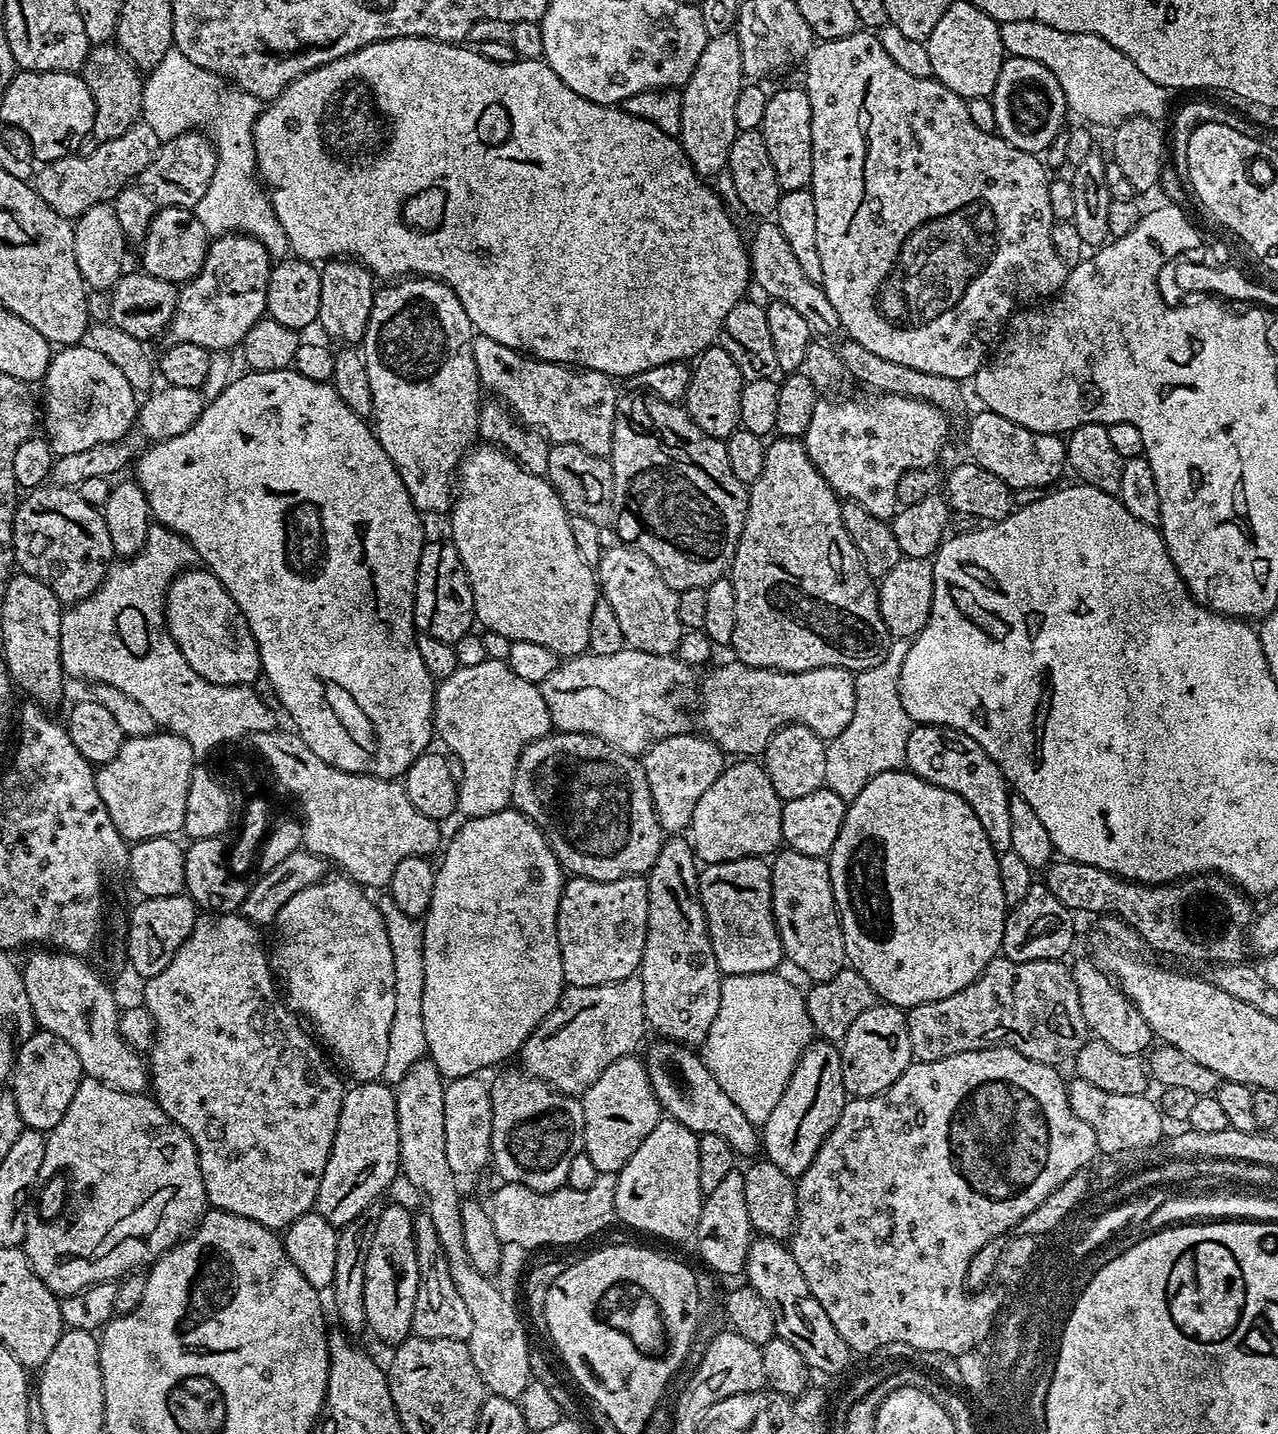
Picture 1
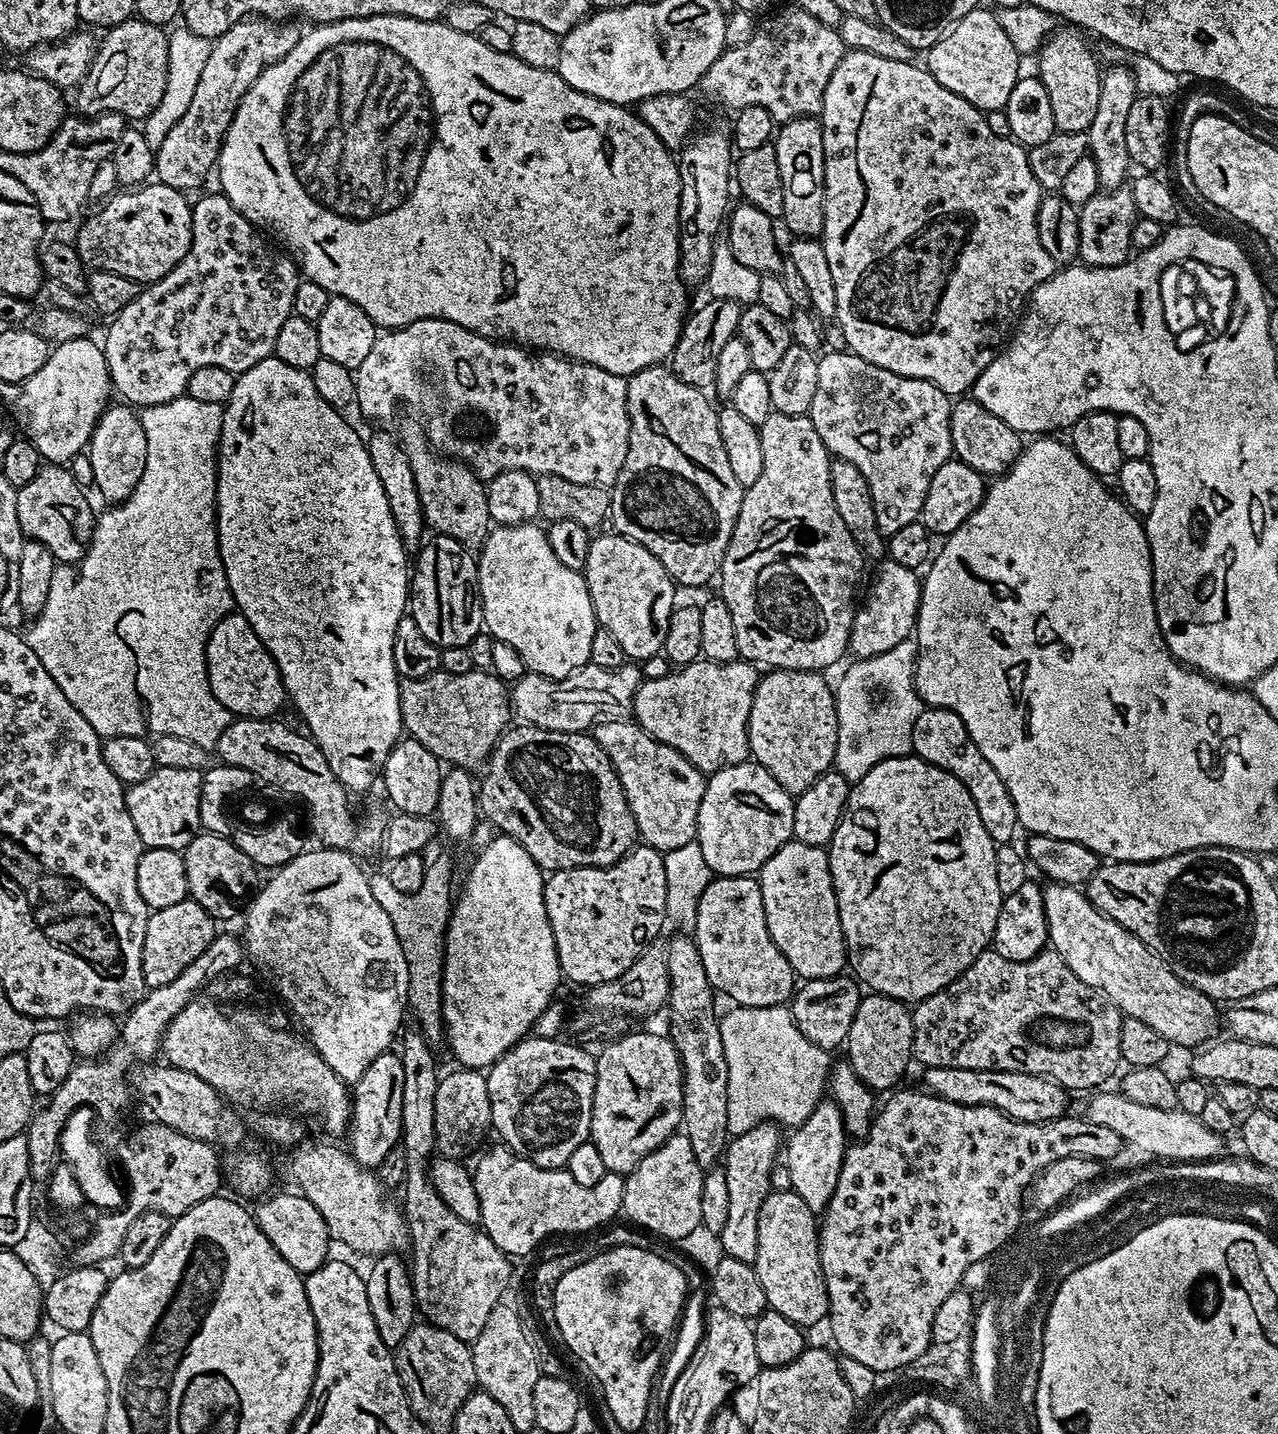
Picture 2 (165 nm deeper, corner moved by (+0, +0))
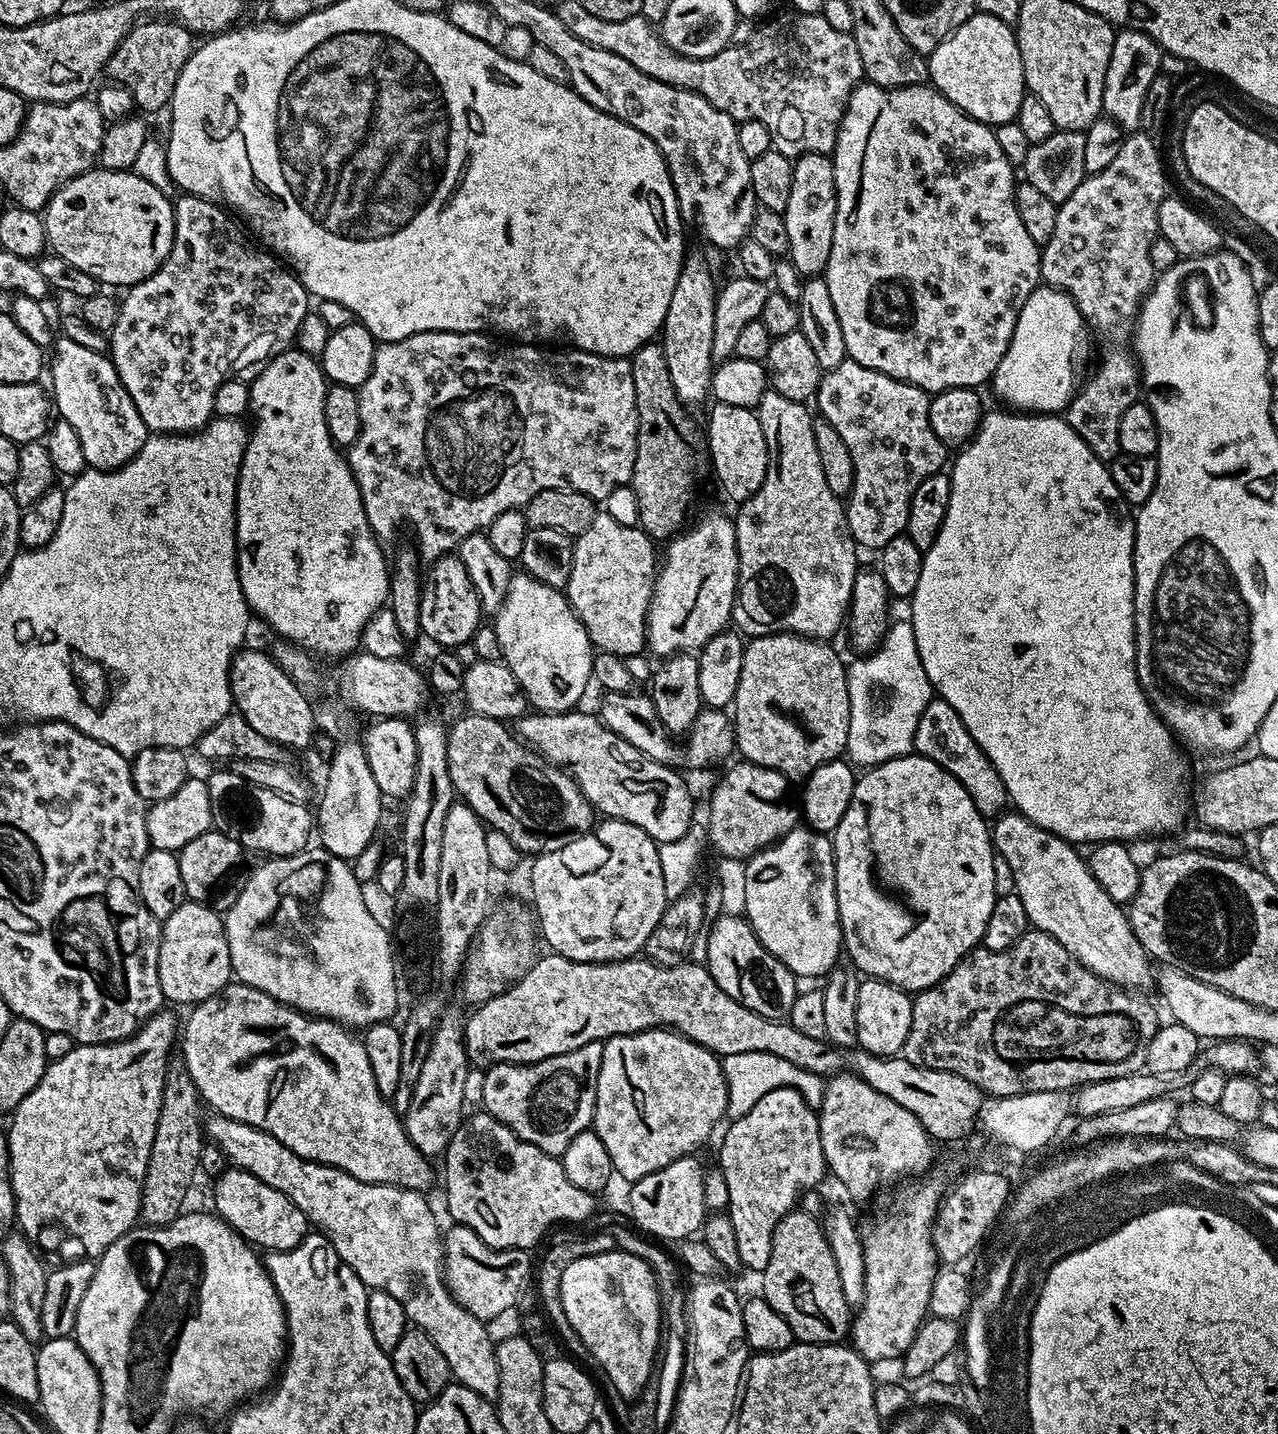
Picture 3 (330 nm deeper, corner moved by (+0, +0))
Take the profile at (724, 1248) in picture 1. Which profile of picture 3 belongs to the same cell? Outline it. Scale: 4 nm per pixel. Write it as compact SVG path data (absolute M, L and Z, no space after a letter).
M779 1088L758 1098L746 1115L735 1117L731 1123L720 1144L718 1160L730 1190L726 1215L734 1222L741 1265L762 1274L770 1262L774 1226L826 1175L820 1118L797 1088Z

